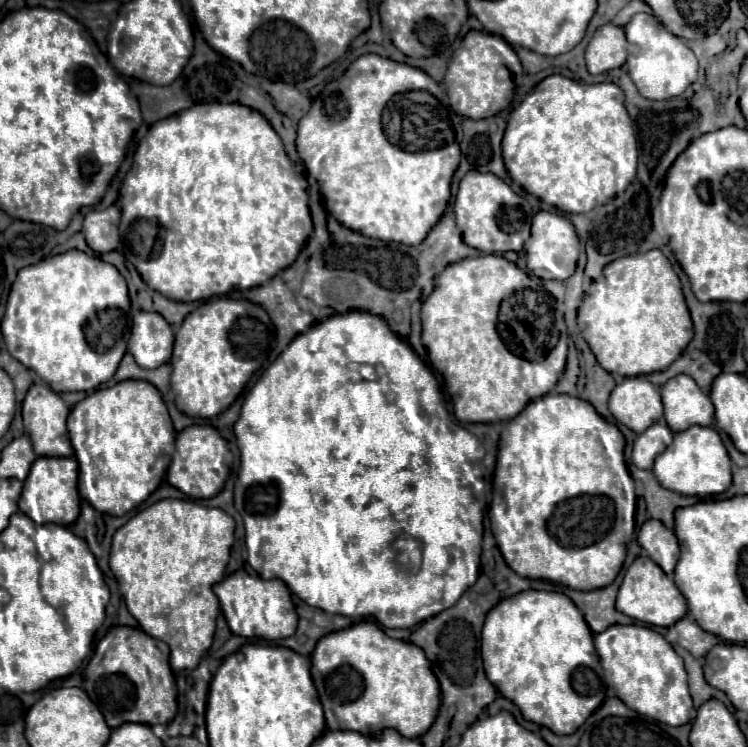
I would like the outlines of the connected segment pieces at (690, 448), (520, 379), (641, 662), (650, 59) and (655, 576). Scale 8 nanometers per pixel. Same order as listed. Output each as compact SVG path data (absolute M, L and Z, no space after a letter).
M694 425L682 433L676 433L672 445L660 457L656 457L652 471L658 477L660 485L680 495L710 497L724 493L732 485L732 461L720 435L712 427Z
M500 255L470 257L470 259L462 259L458 263L448 265L436 277L436 287L422 305L422 343L428 349L428 359L432 367L444 375L446 389L454 401L454 415L462 423L496 423L496 421L508 421L516 417L526 407L528 401L538 399L546 395L550 389L554 389L558 375L566 367L568 345L564 339L558 345L546 345L546 341L540 339L538 343L546 351L544 353L546 359L538 363L520 359L504 347L496 329L500 301L504 297L510 297L516 289L526 289L526 287L532 287L530 277L522 269L518 269L514 263L506 261L504 257Z
M612 625L594 635L594 645L612 689L630 709L672 727L690 721L688 713L692 711L692 699L684 663L660 633L638 625Z
M648 13L634 15L632 21L624 27L624 31L626 31L628 43L638 47L630 51L626 69L642 97L646 99L678 97L696 81L696 75L698 75L696 55L688 49L688 45L680 37L668 33L654 15L648 15Z
M640 555L624 575L616 599L616 609L636 621L656 627L670 627L686 615L686 599L674 585L674 581L668 579L668 575L650 557Z

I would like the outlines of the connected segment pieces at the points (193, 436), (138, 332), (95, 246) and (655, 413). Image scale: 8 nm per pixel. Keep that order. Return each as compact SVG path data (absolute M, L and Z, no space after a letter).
M192 425L178 433L176 451L168 468L168 483L192 499L210 499L222 491L228 479L232 454L226 441L210 425Z
M138 311L134 313L132 337L128 341L128 353L144 369L156 369L170 361L174 345L172 327L158 313Z
M116 205L86 213L82 233L94 253L108 253L118 247L120 243L118 223L120 223L120 209Z
M644 377L624 379L614 387L608 409L614 419L628 429L634 433L644 433L644 429L662 419L660 391Z

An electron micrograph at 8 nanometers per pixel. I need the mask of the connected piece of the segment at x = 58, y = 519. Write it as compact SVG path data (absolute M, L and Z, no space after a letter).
M38 457L24 481L18 507L36 525L44 525L44 523L56 523L64 527L72 525L80 515L78 461L74 457Z

